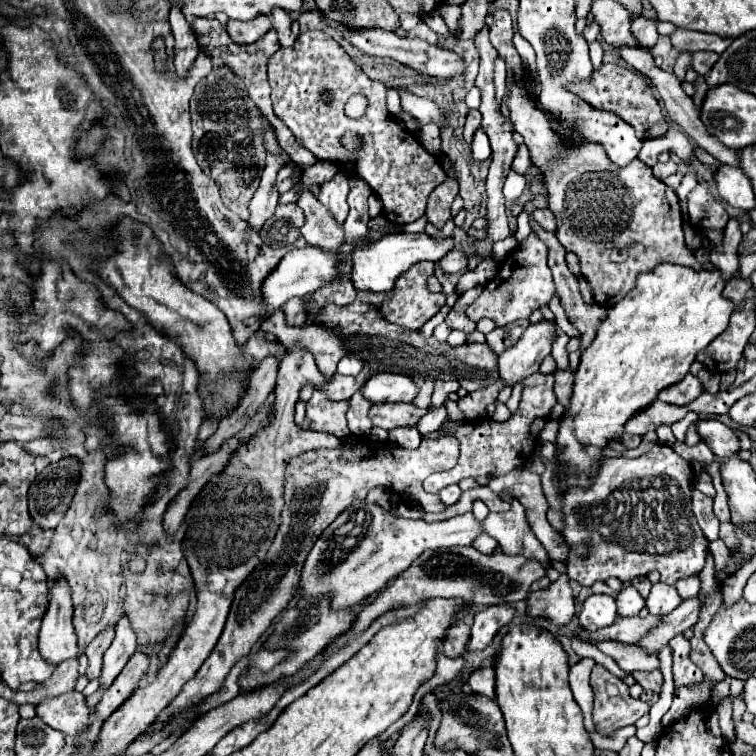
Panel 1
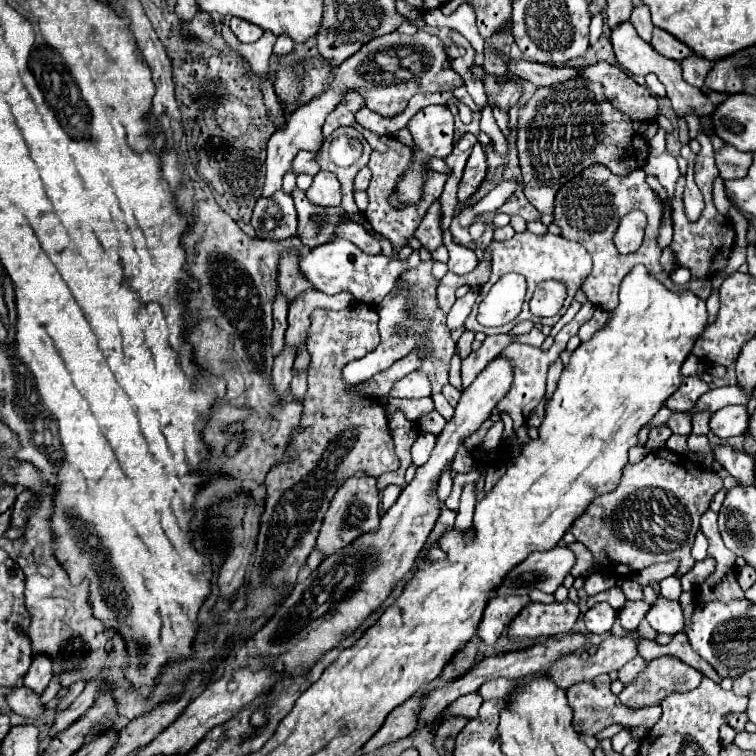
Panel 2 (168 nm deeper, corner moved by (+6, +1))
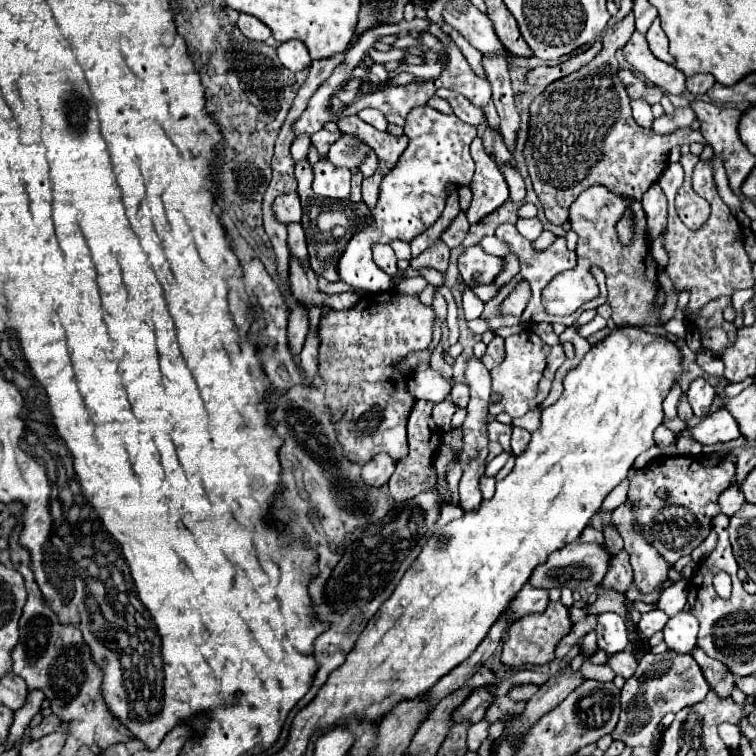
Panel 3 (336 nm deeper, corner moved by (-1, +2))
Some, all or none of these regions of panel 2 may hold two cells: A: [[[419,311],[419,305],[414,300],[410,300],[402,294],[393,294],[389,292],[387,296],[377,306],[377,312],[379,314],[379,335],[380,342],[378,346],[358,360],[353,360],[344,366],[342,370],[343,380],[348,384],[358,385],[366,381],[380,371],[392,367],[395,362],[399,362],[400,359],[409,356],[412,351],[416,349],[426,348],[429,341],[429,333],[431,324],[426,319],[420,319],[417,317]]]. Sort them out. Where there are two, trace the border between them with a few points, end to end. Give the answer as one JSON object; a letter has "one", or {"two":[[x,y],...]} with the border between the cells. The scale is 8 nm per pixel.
{"A":"one"}

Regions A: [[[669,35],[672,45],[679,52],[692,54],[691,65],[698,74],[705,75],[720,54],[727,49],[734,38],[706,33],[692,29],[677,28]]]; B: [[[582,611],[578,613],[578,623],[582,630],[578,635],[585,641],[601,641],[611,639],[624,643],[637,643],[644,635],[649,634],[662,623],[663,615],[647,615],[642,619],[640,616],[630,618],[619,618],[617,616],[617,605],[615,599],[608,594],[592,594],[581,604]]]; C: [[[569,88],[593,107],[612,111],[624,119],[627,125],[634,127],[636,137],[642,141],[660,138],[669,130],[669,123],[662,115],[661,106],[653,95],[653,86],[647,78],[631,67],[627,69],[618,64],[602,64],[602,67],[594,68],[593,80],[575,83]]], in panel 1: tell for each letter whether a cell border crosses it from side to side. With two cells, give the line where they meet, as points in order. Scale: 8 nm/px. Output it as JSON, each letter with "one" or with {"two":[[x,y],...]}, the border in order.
{"A":{"two":[[692,54],[696,50],[714,50],[719,54]]},"B":{"two":[[616,619],[611,624],[598,630],[582,630]]},"C":"one"}

